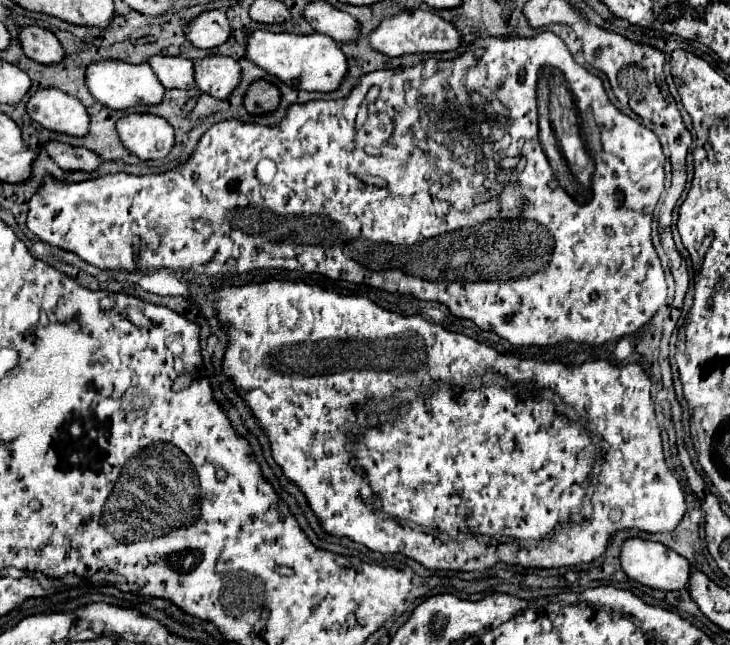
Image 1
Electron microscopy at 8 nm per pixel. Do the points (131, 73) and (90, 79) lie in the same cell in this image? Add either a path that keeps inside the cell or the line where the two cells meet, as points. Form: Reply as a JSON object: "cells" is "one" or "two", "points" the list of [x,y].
{"cells":"one","points":[[111,79]]}

